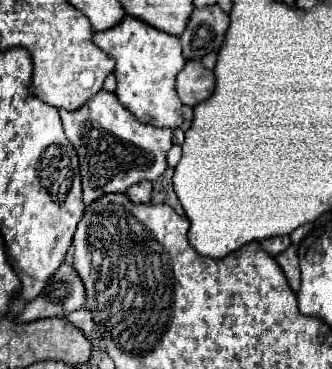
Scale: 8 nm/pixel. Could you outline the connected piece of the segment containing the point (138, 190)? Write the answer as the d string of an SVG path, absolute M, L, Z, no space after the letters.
M144 180L144 182L140 182L140 184L134 184L132 188L126 190L126 194L128 194L128 198L130 198L132 202L142 202L142 204L146 204L146 202L150 202L150 196L152 196L152 182Z

